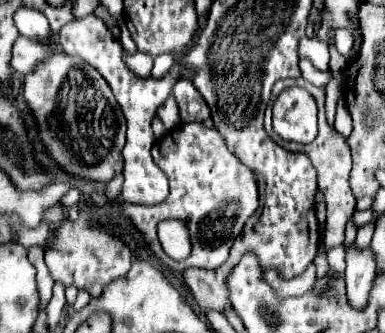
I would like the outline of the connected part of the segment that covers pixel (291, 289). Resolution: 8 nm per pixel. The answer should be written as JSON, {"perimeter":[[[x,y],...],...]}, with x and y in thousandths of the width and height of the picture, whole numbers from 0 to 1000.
{"perimeter":[[[805,793],[784,823],[764,829],[764,835],[738,835],[727,829],[712,805],[686,817],[691,847],[717,871],[722,889],[779,889],[790,877],[800,877],[816,847],[821,847],[821,799]]]}

